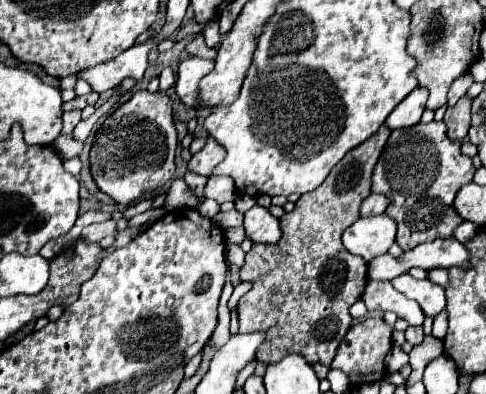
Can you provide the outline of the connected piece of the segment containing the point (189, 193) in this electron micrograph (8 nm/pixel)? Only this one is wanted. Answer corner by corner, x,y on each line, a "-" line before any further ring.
174,179
170,189
168,189
168,197
166,197
166,209
168,211
176,211
176,209
194,209
198,205
198,197
196,193
184,183
184,179

